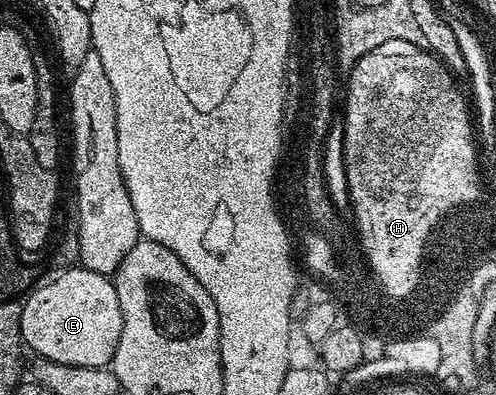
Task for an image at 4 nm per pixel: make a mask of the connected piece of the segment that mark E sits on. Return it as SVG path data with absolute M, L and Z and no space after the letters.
M66 267L61 272L59 277L52 278L47 285L42 283L31 289L25 300L21 302L22 317L18 321L18 326L22 332L25 348L28 347L32 352L38 353L34 355L39 358L65 365L109 366L114 359L116 343L120 343L120 327L122 326L120 299L116 299L116 287L113 280L107 274L81 267Z

